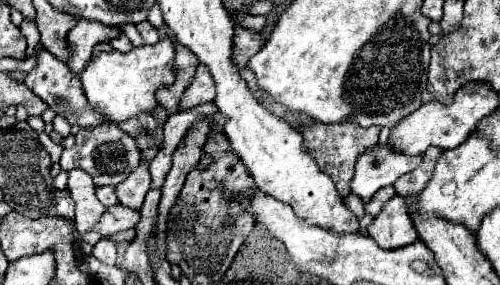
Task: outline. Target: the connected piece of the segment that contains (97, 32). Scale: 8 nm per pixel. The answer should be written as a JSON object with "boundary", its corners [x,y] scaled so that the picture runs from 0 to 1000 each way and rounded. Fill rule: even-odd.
{"boundary":[[[156,70],[156,84],[136,119],[136,154],[144,175],[144,204],[136,211],[140,246],[148,260],[160,260],[172,239],[172,218],[180,218],[188,161],[196,147],[220,147],[236,119],[240,105],[228,91]]]}

